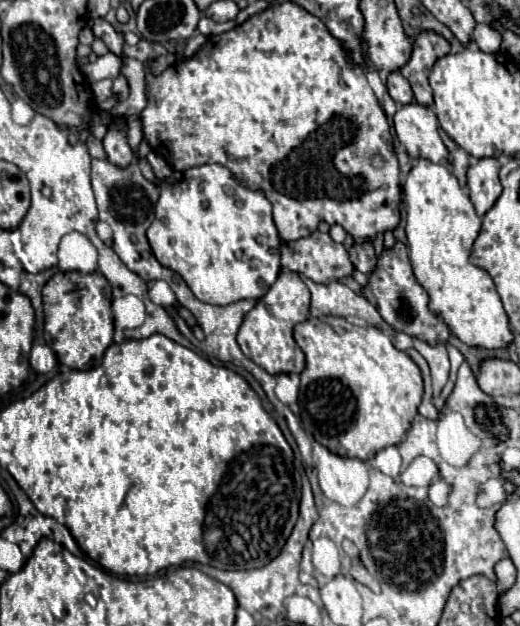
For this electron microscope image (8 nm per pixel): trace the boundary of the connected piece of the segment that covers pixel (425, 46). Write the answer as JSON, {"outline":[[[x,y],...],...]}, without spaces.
{"outline":[[[420,31],[412,45],[410,61],[400,69],[400,73],[410,81],[414,97],[422,105],[432,105],[432,89],[428,83],[428,73],[436,59],[450,53],[450,43],[434,33],[434,31]]]}

